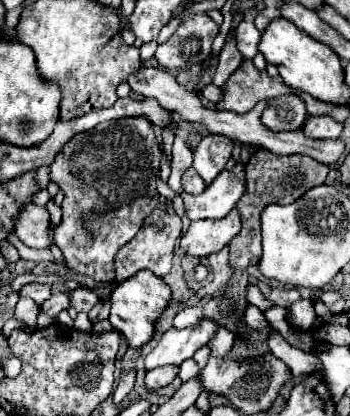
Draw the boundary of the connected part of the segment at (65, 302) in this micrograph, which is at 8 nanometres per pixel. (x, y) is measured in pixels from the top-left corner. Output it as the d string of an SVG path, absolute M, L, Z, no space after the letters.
M53 294L49 300L45 300L39 306L39 312L45 312L47 316L57 316L63 308L69 308L69 294Z

